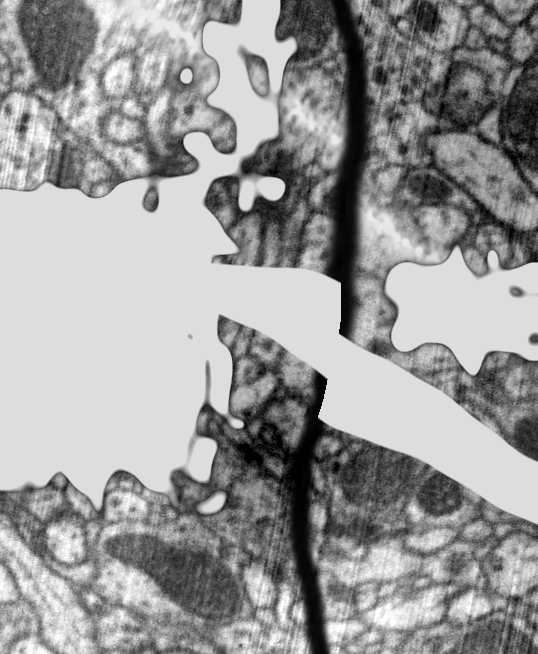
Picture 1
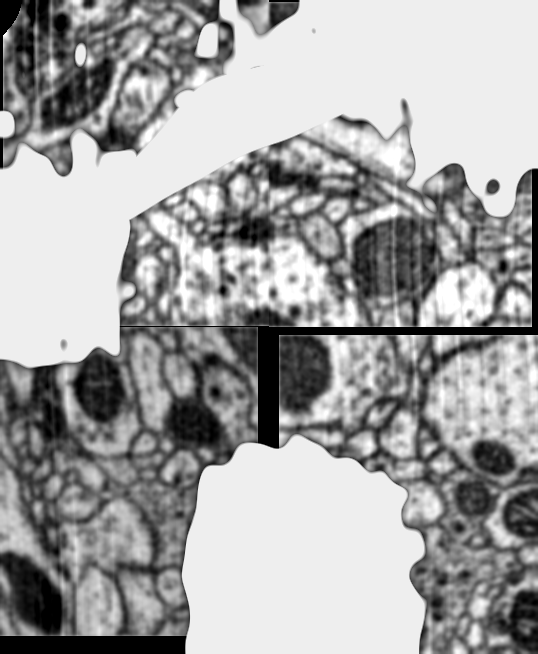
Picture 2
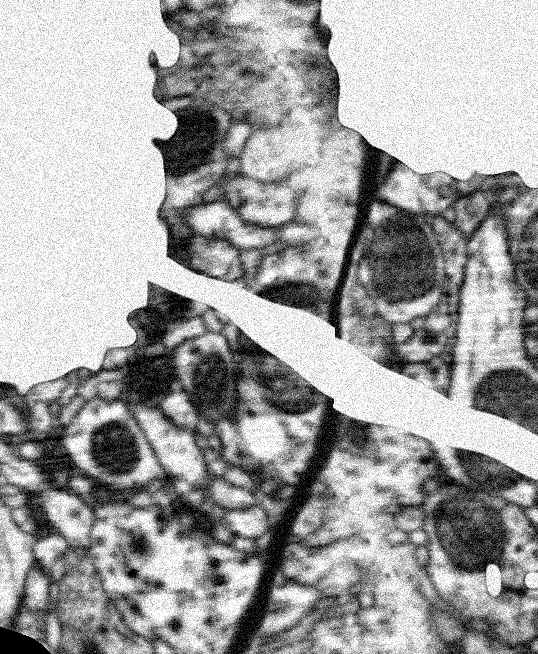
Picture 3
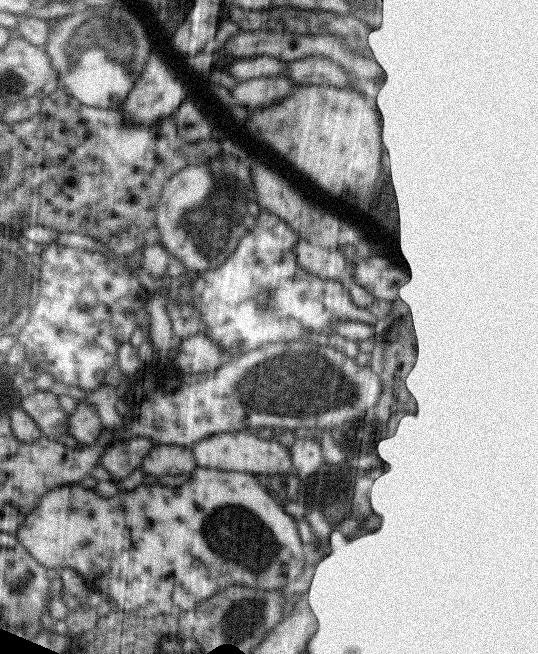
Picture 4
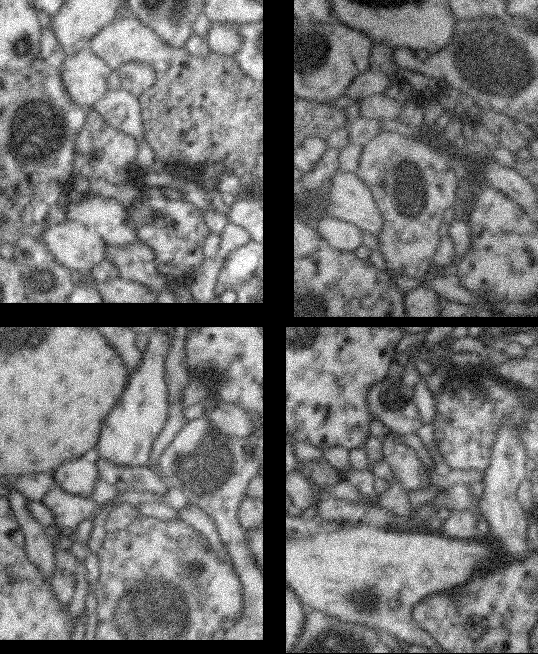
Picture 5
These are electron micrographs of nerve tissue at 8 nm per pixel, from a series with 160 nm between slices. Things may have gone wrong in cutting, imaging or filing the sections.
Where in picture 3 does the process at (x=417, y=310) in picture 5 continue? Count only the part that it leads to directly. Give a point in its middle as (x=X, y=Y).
(x=252, y=522)

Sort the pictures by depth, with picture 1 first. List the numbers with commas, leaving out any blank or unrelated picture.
1, 4, 3, 2, 5

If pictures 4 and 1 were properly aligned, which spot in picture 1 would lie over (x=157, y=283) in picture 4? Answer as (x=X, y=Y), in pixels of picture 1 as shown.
(x=311, y=159)

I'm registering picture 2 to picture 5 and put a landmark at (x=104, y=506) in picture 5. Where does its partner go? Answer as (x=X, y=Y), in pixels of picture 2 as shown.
(x=505, y=256)

